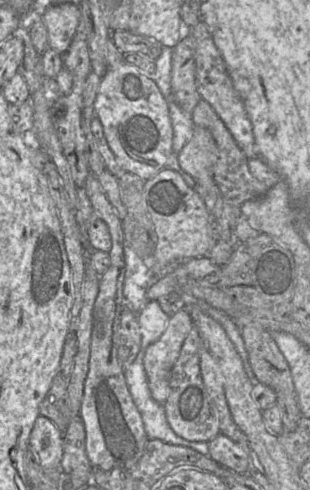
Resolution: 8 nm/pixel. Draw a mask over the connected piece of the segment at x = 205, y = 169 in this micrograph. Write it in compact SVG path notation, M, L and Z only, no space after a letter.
M194 126L194 134L179 153L181 168L190 174L196 183L204 189L217 185L214 181L213 168L217 161L218 149L208 129Z

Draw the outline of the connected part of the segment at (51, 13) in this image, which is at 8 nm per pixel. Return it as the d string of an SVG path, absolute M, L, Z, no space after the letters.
M52 4L42 15L48 35L48 47L63 55L68 49L80 19L78 5Z

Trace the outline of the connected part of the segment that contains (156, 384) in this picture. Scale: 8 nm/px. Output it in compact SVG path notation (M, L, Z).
M181 309L170 317L162 336L151 343L144 355L144 370L153 399L164 404L169 395L169 380L185 338L194 326L190 313Z

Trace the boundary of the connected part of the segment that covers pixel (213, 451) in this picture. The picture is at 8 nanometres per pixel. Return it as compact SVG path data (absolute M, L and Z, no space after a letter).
M222 433L208 442L209 457L224 468L236 473L248 473L249 464L245 451Z

